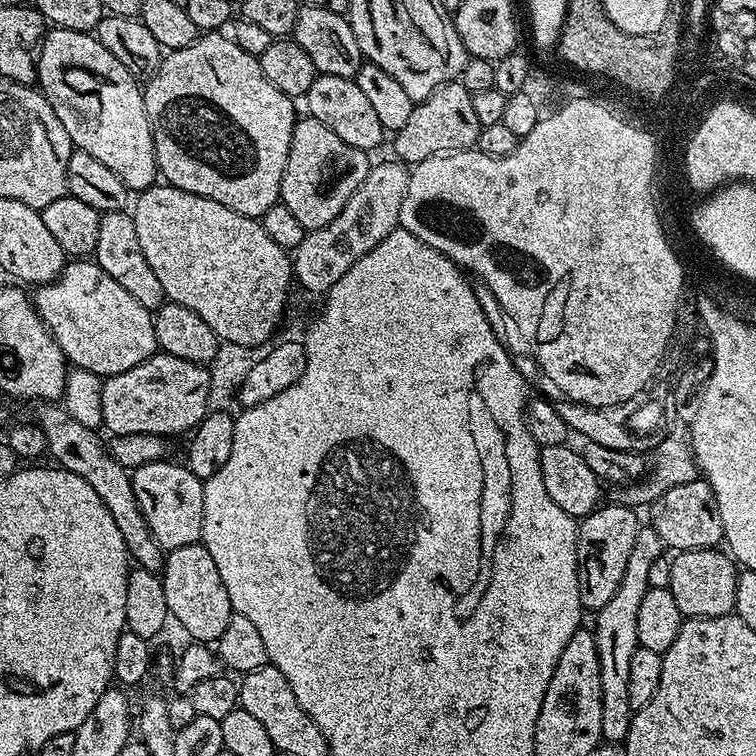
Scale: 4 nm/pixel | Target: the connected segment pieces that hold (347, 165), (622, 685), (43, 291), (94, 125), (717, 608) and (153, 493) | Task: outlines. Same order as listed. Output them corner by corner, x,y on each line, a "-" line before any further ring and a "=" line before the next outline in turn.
301,115
290,138
290,158
286,158
286,170
282,174
279,203
284,204
286,210
294,214
294,218
298,218
300,227
305,230
321,228
334,222
334,218
342,214
342,206
350,202
350,194
362,186
362,178
366,178
370,167
368,156
365,149
350,146
350,142
342,142
342,138
338,138
338,134
334,134
334,130
329,130
323,122
318,122
318,118
=
651,526
641,527
638,542
634,542
634,550
626,561
626,574
622,574
622,582
618,590
614,590
614,598
595,613
594,635
602,674
602,737
608,742
624,741
630,730
634,710
630,706
630,690
626,685
630,683
630,658
638,646
638,606
642,606
642,598
649,590
650,565
660,555
662,545
658,534
=
76,258
65,263
60,275
51,284
41,284
35,289
34,303
36,313
50,330
50,334
58,342
58,346
72,368
85,368
98,377
122,374
122,370
130,370
138,366
146,358
150,358
157,351
156,325
153,313
147,312
142,302
130,298
106,270
102,270
88,258
=
53,27
39,45
34,76
39,91
44,93
46,102
50,102
54,114
58,114
58,122
66,126
66,134
79,151
94,154
94,158
114,170
114,174
118,174
118,178
122,178
122,182
133,193
139,194
157,183
154,138
146,118
141,81
132,76
130,70
126,70
126,66
122,66
122,62
118,62
118,58
114,58
114,54
110,54
110,50
106,50
106,46
102,46
95,35
=
719,547
686,550
685,552
675,553
671,557
671,562
668,589
670,594
674,594
674,602
678,605
681,617
705,620
706,618
733,615
736,607
736,591
738,590
738,565
727,551
721,550
=
171,459
155,460
143,464
131,473
134,486
134,498
138,498
138,506
142,510
142,518
146,518
146,526
150,526
150,534
158,542
165,553
178,550
178,546
190,546
201,543
204,535
204,481
192,473
183,463
171,464

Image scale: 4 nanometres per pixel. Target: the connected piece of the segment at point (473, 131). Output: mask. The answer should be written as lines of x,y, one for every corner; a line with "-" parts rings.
449,82
433,90
424,100
413,103
406,126
402,126
394,134
394,156
409,166
415,166
426,162
426,158
445,152
466,152
476,148
480,129
478,118
474,115
472,93
459,82

